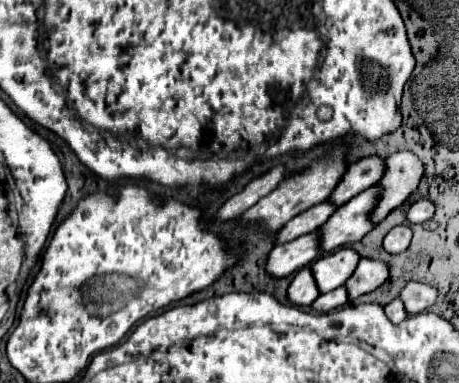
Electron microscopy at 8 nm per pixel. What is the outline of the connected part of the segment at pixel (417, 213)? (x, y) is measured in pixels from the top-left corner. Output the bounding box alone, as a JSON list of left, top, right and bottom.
[406,200,434,224]

